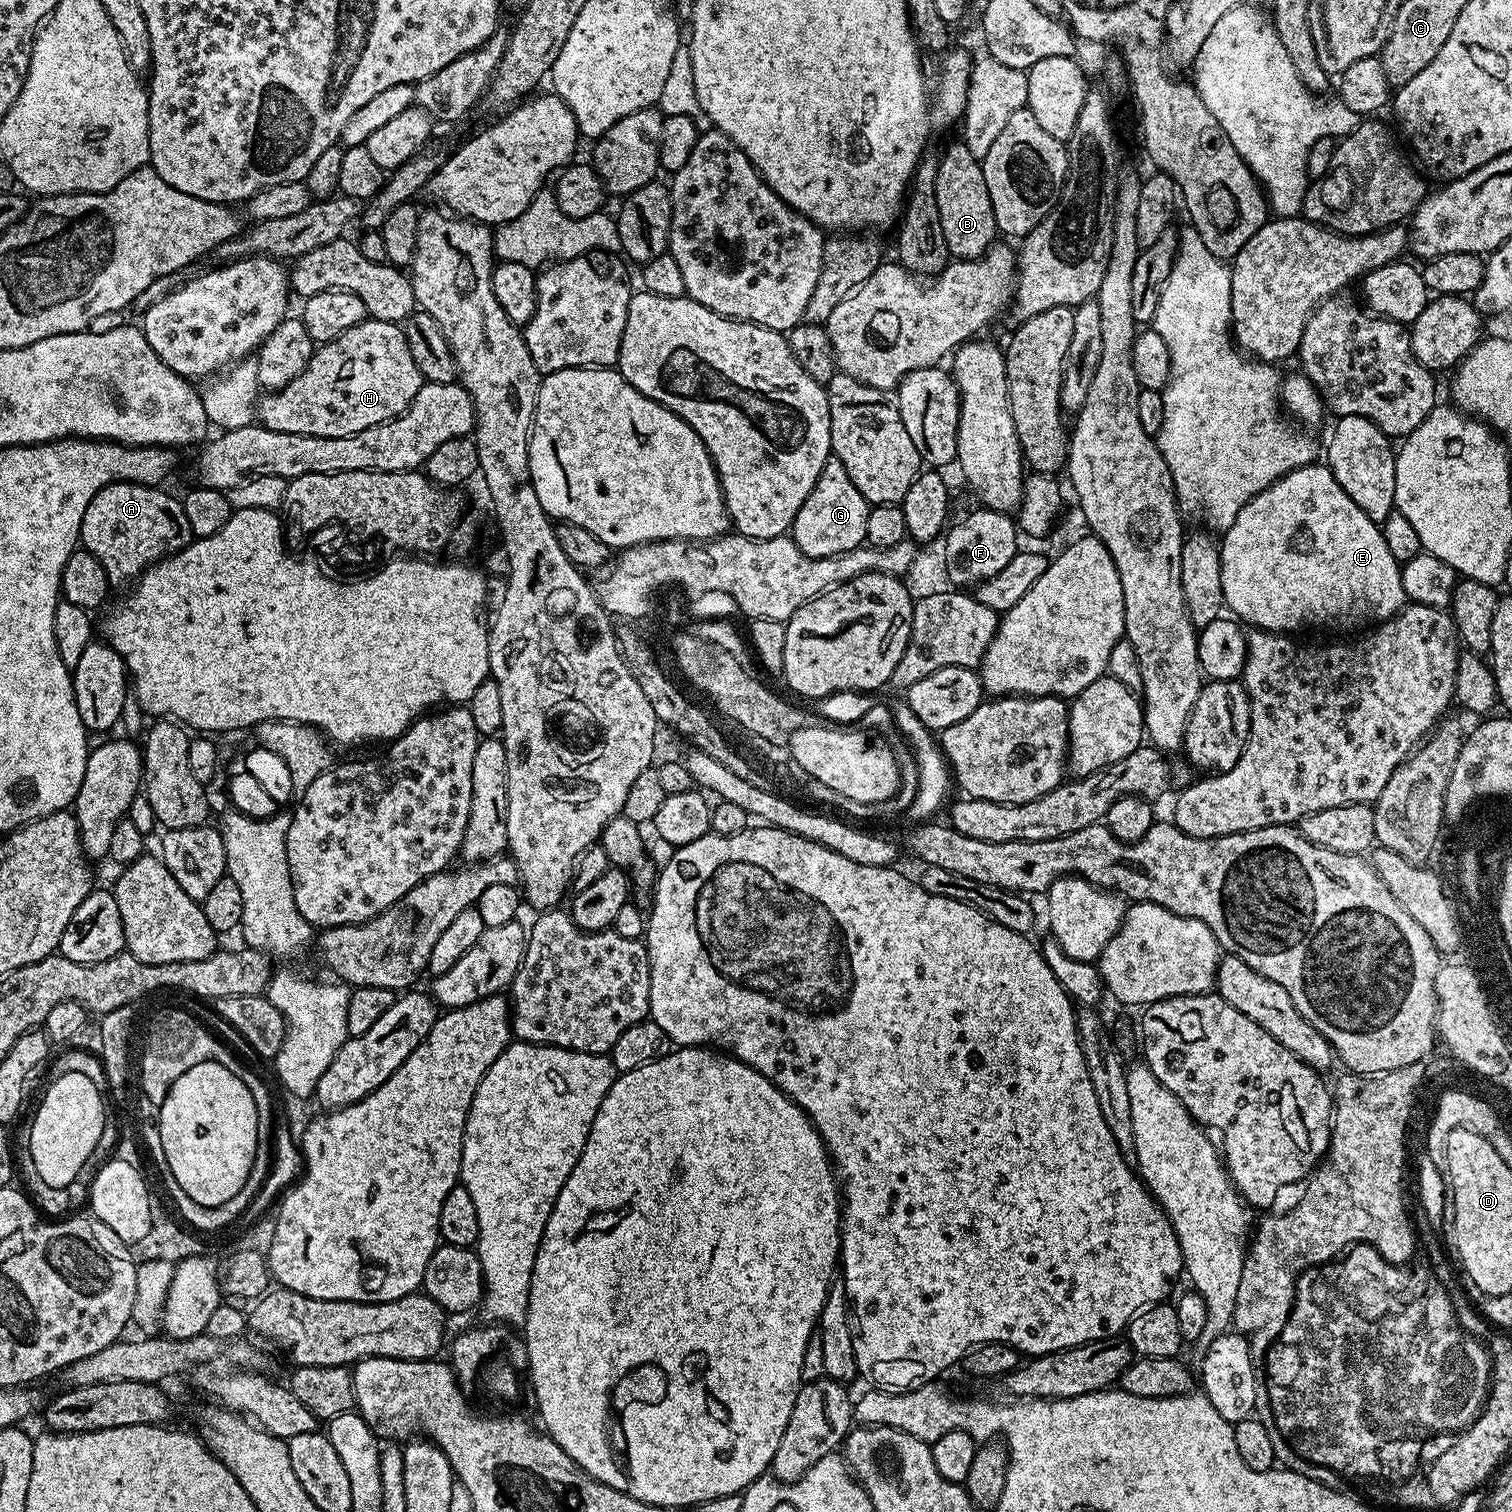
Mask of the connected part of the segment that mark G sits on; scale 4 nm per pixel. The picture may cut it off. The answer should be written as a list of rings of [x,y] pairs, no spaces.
[[[829,455],[822,466],[822,474],[818,474],[818,482],[814,482],[814,490],[802,502],[802,510],[794,518],[790,535],[802,554],[814,558],[826,558],[834,554],[842,554],[846,550],[861,547],[866,541],[866,518],[869,503],[862,494],[858,494],[858,486],[850,482],[850,474],[846,474],[846,466],[838,462],[838,458]]]

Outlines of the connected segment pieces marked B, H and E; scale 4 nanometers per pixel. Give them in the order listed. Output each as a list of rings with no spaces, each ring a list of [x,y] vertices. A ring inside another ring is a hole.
[[[956,142],[956,145],[945,156],[939,157],[939,161],[936,197],[938,198],[938,214],[942,218],[942,235],[946,237],[948,255],[957,260],[977,260],[978,257],[987,254],[998,240],[994,202],[990,202],[990,190],[986,190],[984,165],[974,158],[974,154],[970,154],[970,150],[962,142]]]
[[[369,318],[358,326],[350,326],[350,330],[338,334],[338,338],[319,345],[313,351],[306,370],[302,370],[286,387],[261,395],[256,405],[256,416],[259,423],[270,430],[286,434],[342,438],[402,415],[425,383],[418,366],[414,366],[414,354],[410,354],[403,327]]]
[[[1323,463],[1307,464],[1304,468],[1287,472],[1281,480],[1274,482],[1266,490],[1262,490],[1262,494],[1250,498],[1250,502],[1246,502],[1246,506],[1242,506],[1242,510],[1238,510],[1238,518],[1234,518],[1234,526],[1226,529],[1223,536],[1219,541],[1219,546],[1224,603],[1227,611],[1237,621],[1243,622],[1245,625],[1252,624],[1248,626],[1253,629],[1281,634],[1296,634],[1296,631],[1304,623],[1329,624],[1332,628],[1356,628],[1363,622],[1364,616],[1366,619],[1372,620],[1371,622],[1383,622],[1389,620],[1401,608],[1405,607],[1406,597],[1400,573],[1402,564],[1401,561],[1394,558],[1394,554],[1390,554],[1381,525],[1366,518],[1366,514],[1362,514],[1362,510],[1358,510],[1358,506],[1354,506],[1350,494],[1346,494],[1346,490],[1342,490],[1342,486],[1338,486],[1331,468]]]

